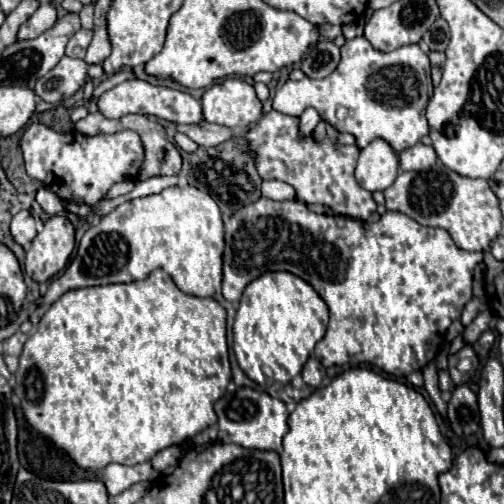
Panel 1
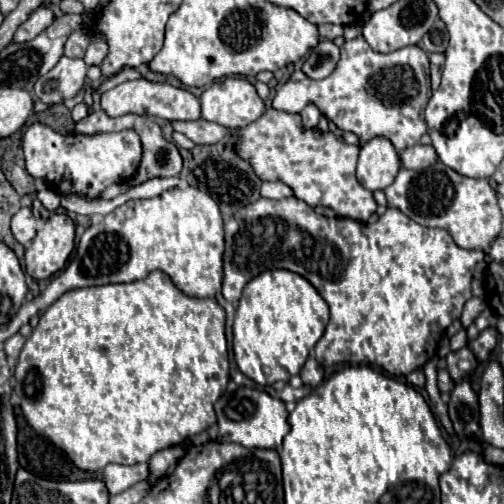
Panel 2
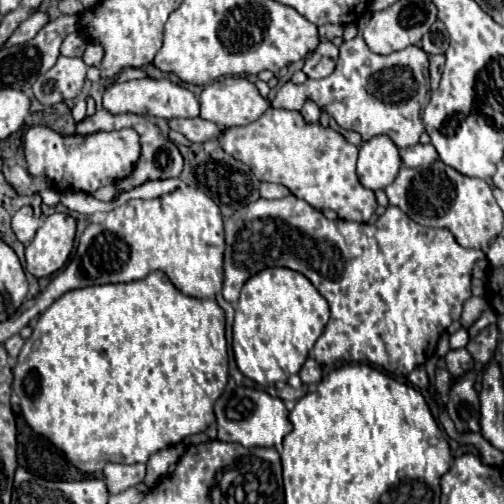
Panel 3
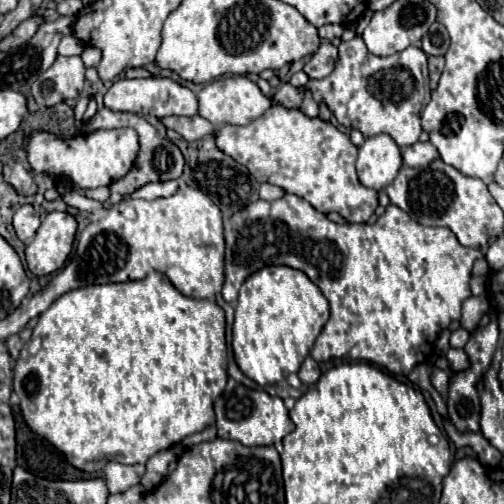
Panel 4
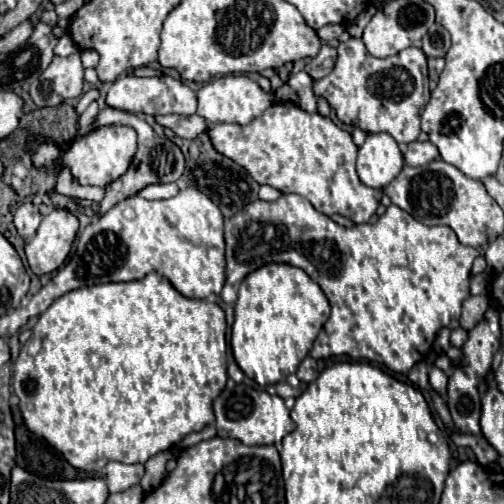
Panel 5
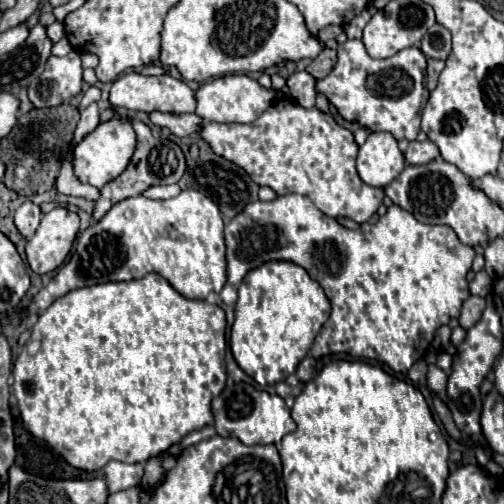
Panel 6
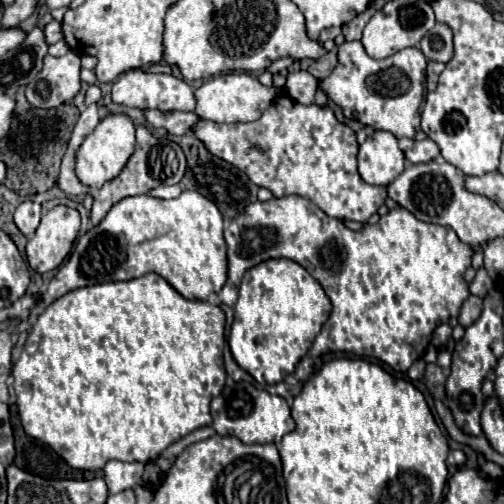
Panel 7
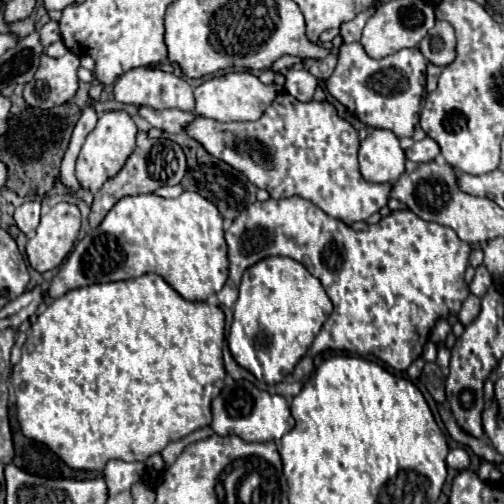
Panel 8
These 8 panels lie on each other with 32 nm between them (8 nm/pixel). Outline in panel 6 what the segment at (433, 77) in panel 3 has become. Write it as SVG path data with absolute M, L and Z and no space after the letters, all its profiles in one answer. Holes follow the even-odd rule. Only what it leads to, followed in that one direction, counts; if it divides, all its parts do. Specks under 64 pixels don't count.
M428 60L428 90L434 90L436 88L436 82L438 82L438 76L440 76L440 72L442 72L442 68L444 68L444 62L442 60Z

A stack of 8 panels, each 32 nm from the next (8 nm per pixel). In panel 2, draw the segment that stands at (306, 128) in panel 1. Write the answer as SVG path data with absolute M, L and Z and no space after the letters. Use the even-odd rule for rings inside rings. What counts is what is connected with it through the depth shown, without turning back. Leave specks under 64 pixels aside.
M308 106L300 112L300 116L302 116L302 122L304 122L304 128L314 128L320 120L320 110L316 106Z

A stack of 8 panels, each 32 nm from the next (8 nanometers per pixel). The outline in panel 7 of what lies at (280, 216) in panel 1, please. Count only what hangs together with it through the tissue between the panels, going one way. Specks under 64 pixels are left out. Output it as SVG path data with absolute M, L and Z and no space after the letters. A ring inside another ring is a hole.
M284 196L250 204L236 220L232 220L224 236L228 244L228 282L218 292L218 298L226 306L236 304L244 272L264 260L290 258L308 272L312 270L310 274L322 284L334 306L308 352L312 358L326 352L344 352L360 358L376 358L396 372L406 372L412 362L424 354L434 328L440 322L448 322L450 316L458 316L462 302L470 296L464 272L470 266L474 250L460 242L452 228L422 222L406 208L394 208L382 216L378 224L366 224L362 230L354 232L346 228L344 222L326 216L310 200L302 196Z

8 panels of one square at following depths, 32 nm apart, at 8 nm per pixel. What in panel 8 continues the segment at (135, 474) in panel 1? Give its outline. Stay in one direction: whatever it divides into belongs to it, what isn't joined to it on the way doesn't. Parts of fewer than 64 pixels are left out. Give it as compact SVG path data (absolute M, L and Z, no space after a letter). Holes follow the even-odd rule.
M110 460L104 468L104 480L108 484L110 496L116 496L124 490L130 490L130 486L144 476L144 464L142 462L122 462L122 460Z

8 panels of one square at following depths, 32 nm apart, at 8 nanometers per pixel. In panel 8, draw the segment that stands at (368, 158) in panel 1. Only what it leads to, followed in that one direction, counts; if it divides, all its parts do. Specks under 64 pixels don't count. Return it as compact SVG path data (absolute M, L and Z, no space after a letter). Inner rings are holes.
M372 130L360 144L360 172L368 182L396 182L404 174L406 156L390 130Z

